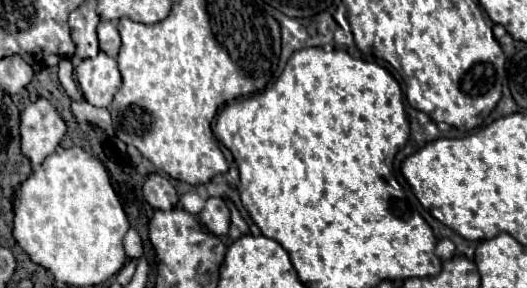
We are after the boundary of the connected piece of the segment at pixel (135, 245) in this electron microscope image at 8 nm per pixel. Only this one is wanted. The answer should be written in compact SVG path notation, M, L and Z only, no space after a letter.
M135 228L127 230L127 234L123 238L123 246L125 246L125 254L129 258L141 258L143 255L143 243Z

